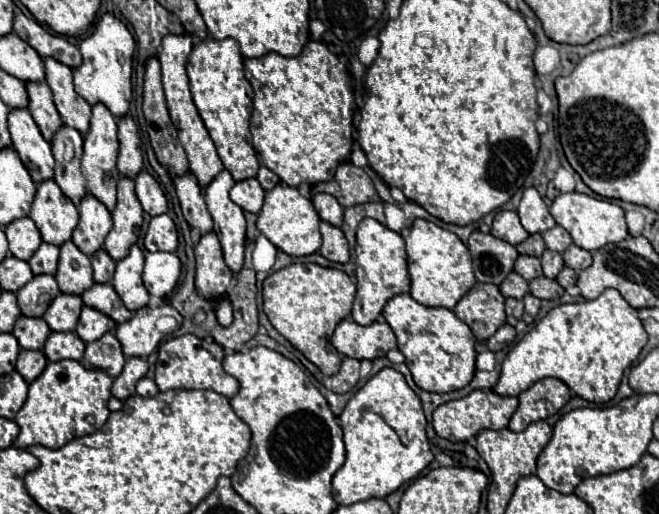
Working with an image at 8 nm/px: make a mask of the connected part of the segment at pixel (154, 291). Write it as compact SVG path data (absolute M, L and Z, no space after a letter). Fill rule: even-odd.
M146 253L144 287L154 297L172 293L180 277L180 259L174 253Z

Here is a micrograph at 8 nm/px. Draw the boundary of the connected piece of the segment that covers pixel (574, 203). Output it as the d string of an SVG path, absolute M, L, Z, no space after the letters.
M576 191L560 193L550 205L550 215L554 217L558 225L562 225L570 233L572 241L586 251L596 251L608 243L620 243L628 237L628 227L624 221L622 207L604 199L594 199L594 197L576 193Z

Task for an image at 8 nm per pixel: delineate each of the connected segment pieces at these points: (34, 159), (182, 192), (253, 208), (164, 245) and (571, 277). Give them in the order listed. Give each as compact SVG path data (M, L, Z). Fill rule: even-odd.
M10 109L8 113L8 129L12 135L14 149L18 151L24 167L30 177L40 183L44 179L52 179L54 157L50 143L42 137L38 125L34 123L28 109Z
M188 171L182 177L174 179L176 185L176 193L180 199L180 207L182 207L182 215L188 221L190 227L200 229L200 235L206 235L212 231L212 217L206 209L200 185L196 183L196 177Z
M244 179L244 181L238 181L232 191L230 191L230 199L242 207L244 211L250 211L250 213L260 213L262 209L262 203L264 203L264 189L260 187L260 183L256 179Z
M168 215L152 217L144 237L144 247L148 251L176 251L178 231L174 231L174 221Z
M564 267L564 269L558 273L556 281L558 281L562 287L576 285L576 281L578 281L578 275L576 275L576 271L574 271L574 269L570 269L570 267Z

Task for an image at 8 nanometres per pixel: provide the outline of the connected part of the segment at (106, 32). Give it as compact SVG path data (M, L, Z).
M102 13L94 23L94 31L80 41L82 65L74 69L74 87L80 97L90 105L104 103L114 117L128 113L132 99L132 57L136 51L136 41L128 27L114 15Z

